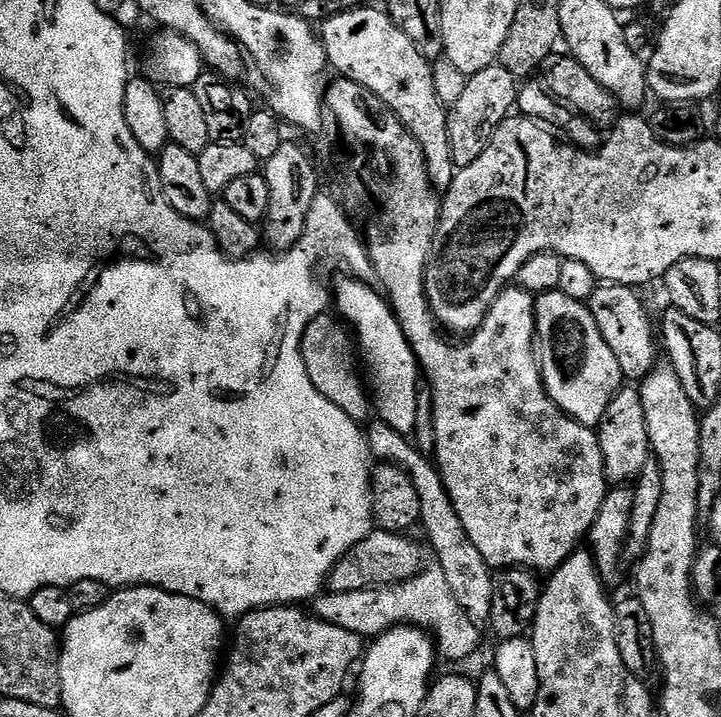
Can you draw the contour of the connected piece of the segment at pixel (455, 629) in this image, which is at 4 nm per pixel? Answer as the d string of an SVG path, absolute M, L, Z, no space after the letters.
M434 564L401 583L360 591L326 592L313 599L313 613L332 624L342 625L361 638L375 638L401 624L423 627L435 637L441 653L450 660L464 660L478 648L482 638L479 623L467 613L453 592L441 566Z

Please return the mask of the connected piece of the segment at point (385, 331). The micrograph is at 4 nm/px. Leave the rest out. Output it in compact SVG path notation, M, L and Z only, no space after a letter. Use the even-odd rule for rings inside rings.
M344 276L334 284L334 308L337 313L354 329L363 363L372 371L370 388L376 396L379 419L392 429L405 436L416 431L418 418L418 398L422 395L422 369L412 352L412 343L406 338L393 305L387 304L374 289L352 276ZM336 304L336 308L335 308ZM373 388L373 389L372 389Z

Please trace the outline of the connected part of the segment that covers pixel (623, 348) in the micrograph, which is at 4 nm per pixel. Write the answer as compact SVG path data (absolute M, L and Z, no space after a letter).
M599 283L592 292L589 307L595 313L603 330L603 336L614 350L623 368L625 379L642 382L657 367L654 326L650 314L633 285L622 283Z

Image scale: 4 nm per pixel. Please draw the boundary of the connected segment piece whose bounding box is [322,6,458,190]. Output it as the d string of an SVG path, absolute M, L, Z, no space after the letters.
M365 6L351 8L323 21L322 39L333 69L341 68L344 71L341 73L350 74L351 79L369 93L393 96L400 103L407 131L423 146L435 187L440 190L449 188L458 171L448 129L450 112L442 98L438 98L433 61L424 55L407 27L401 26L391 11Z

